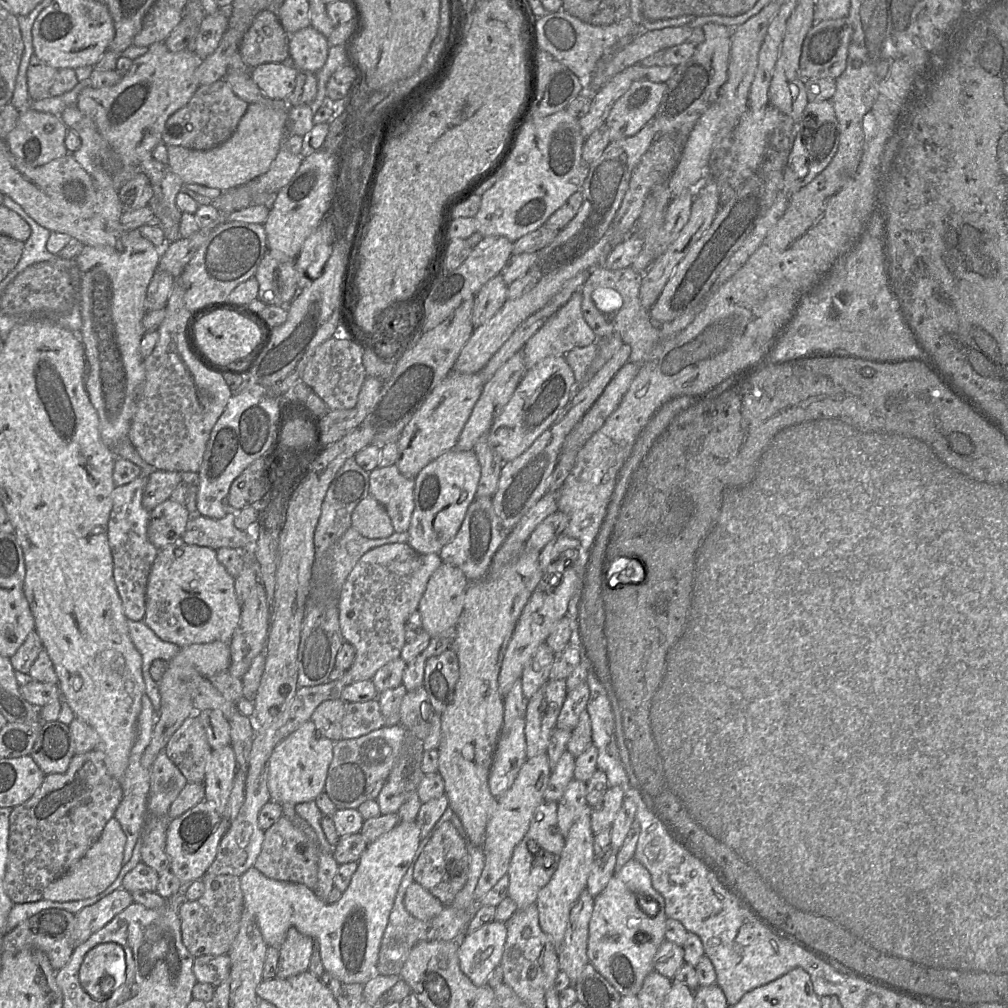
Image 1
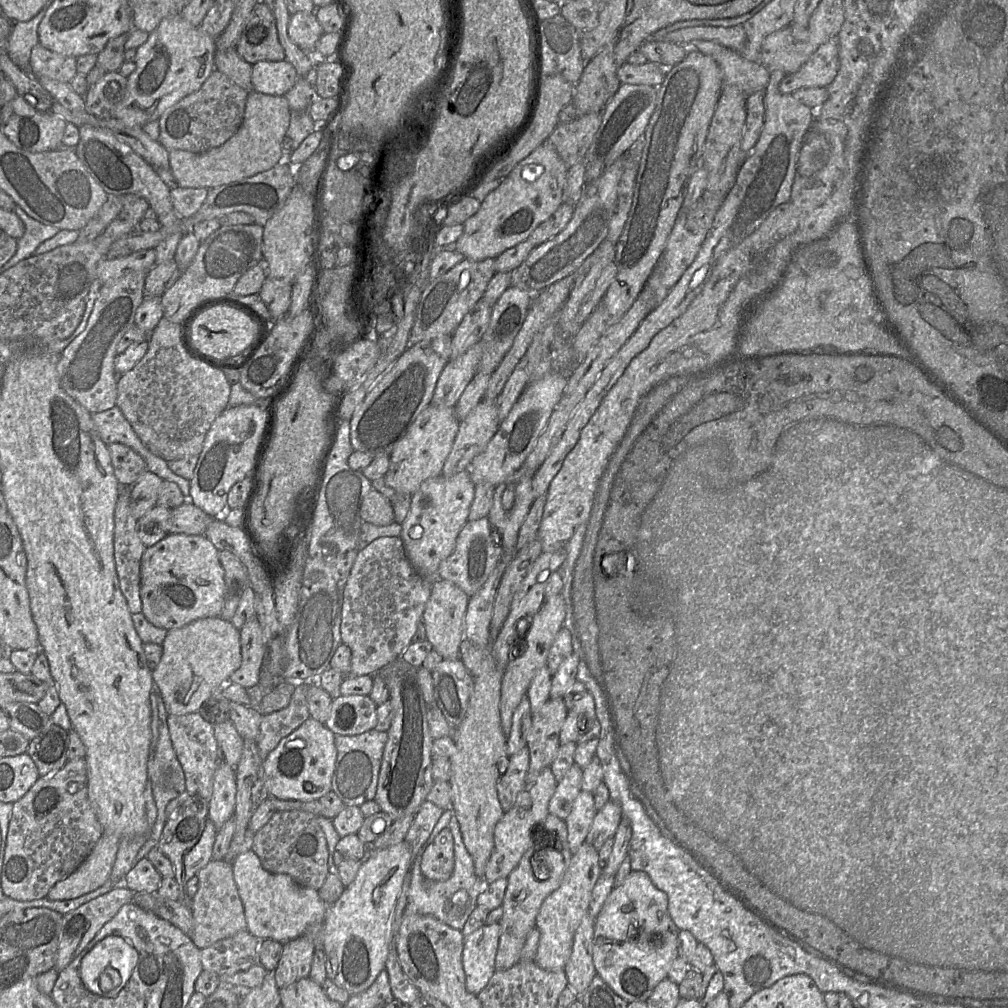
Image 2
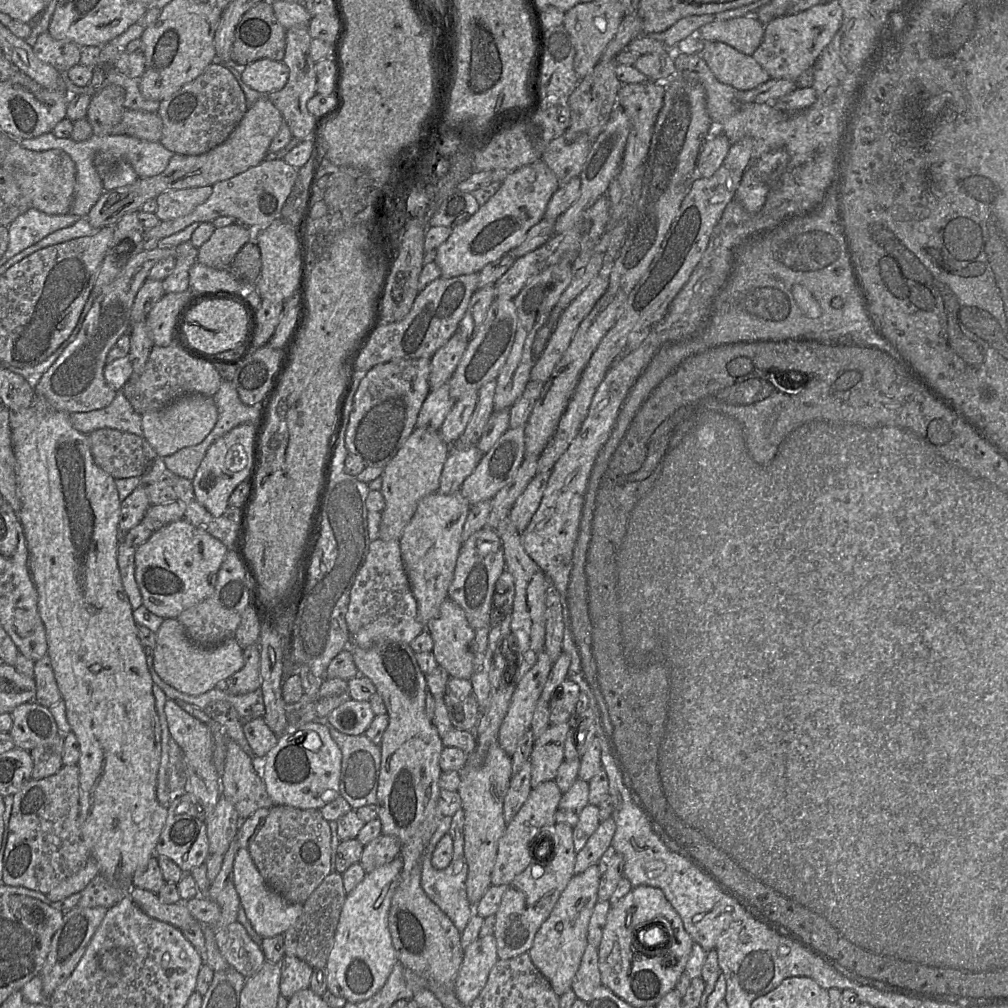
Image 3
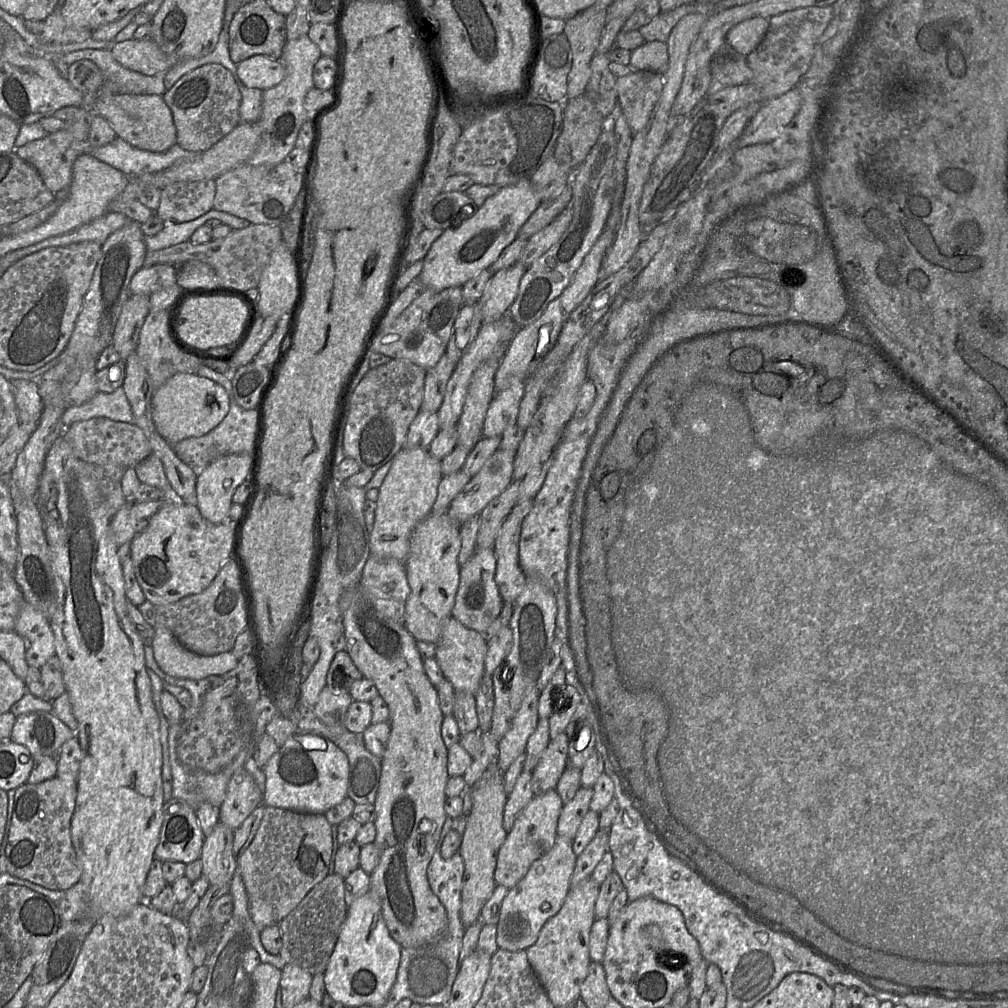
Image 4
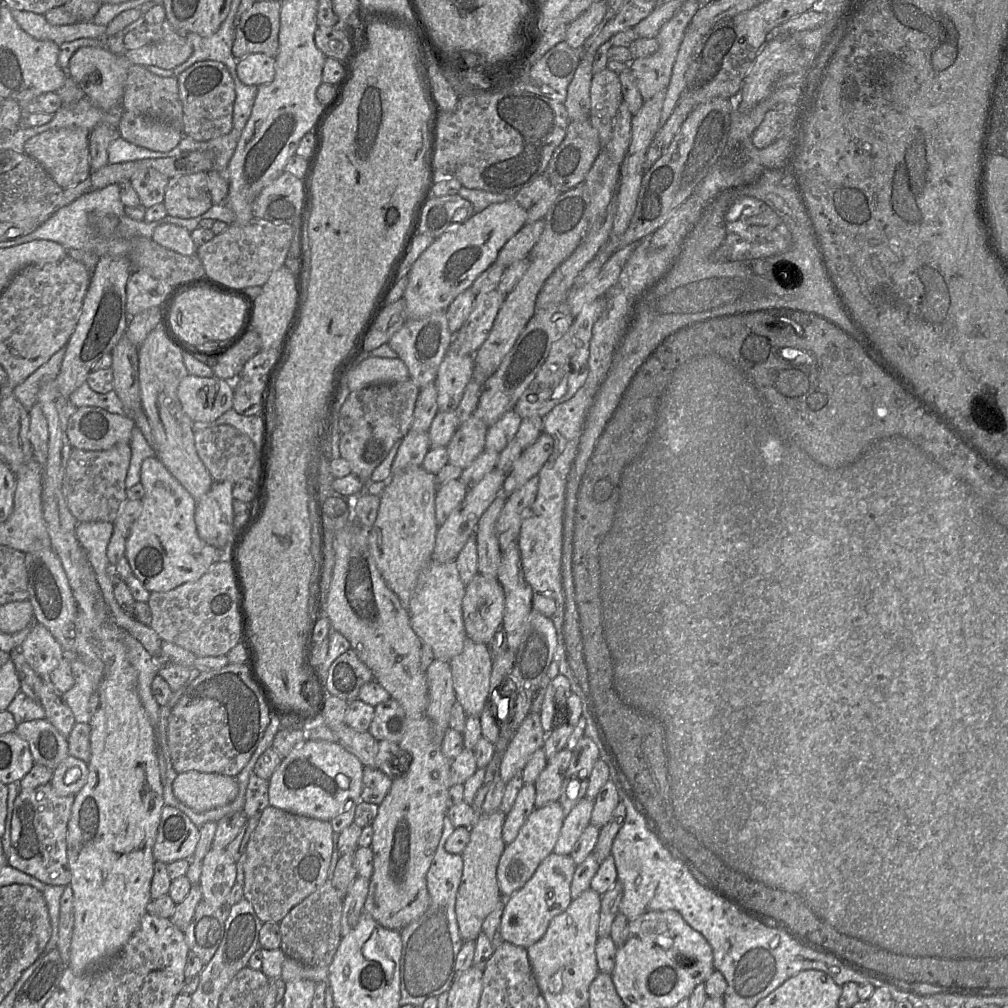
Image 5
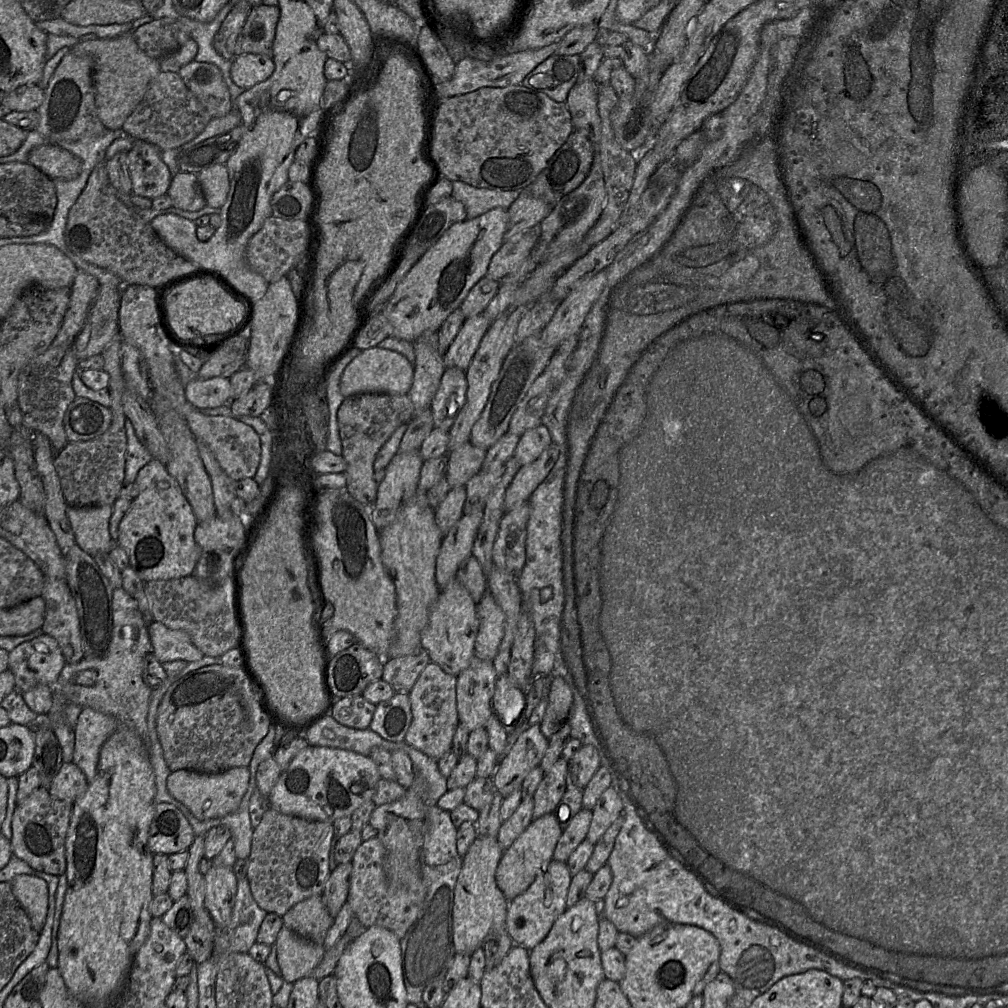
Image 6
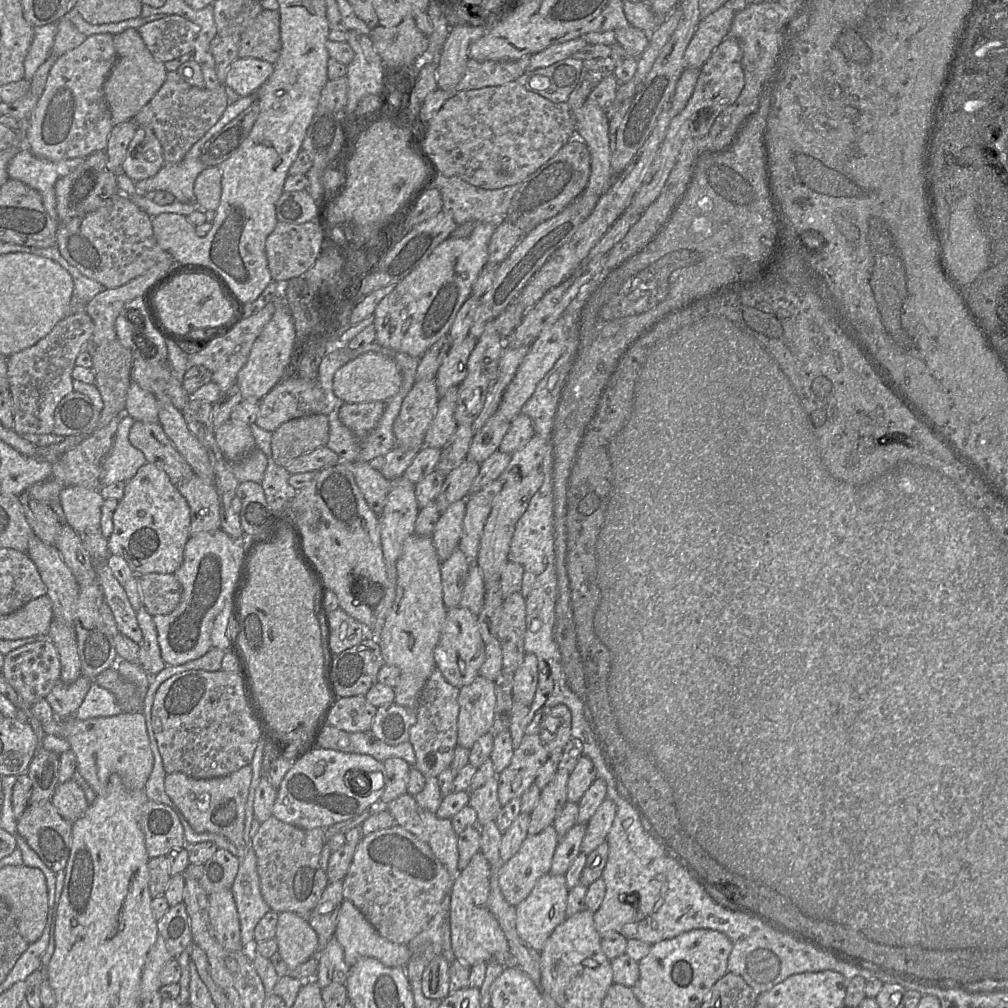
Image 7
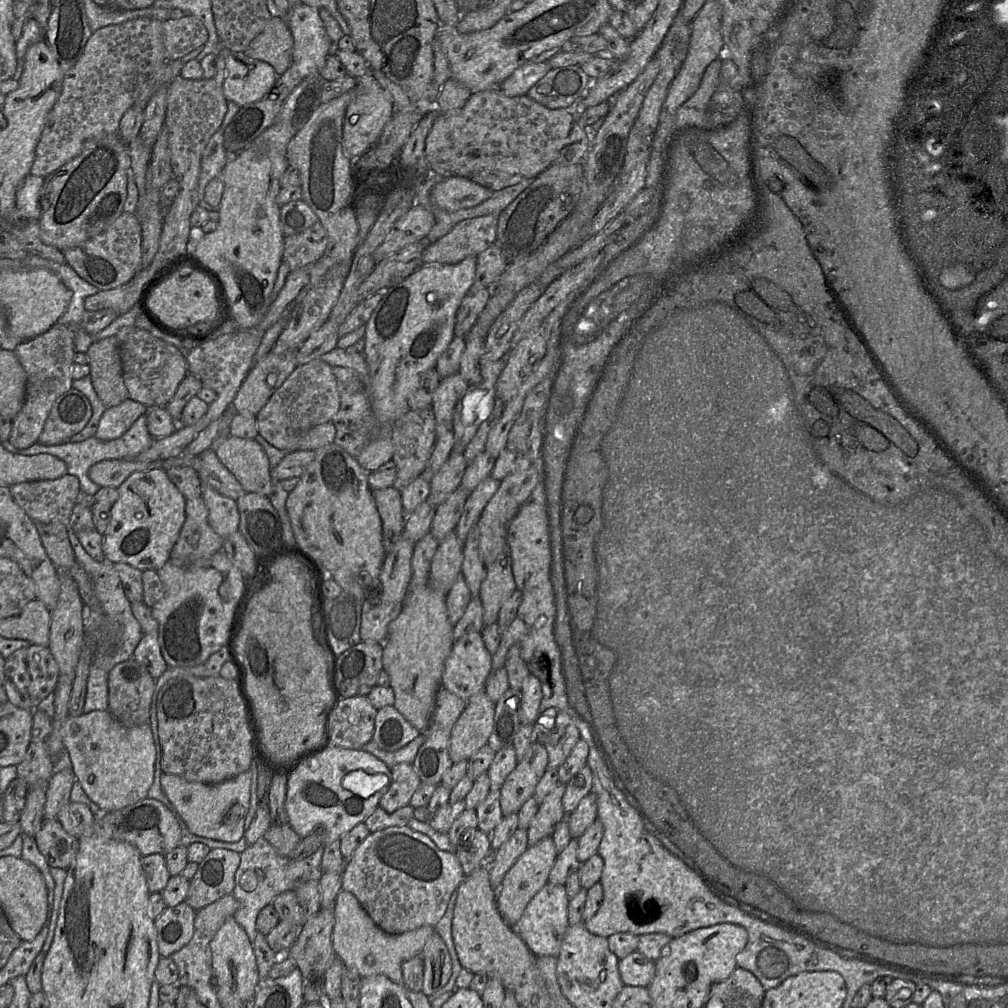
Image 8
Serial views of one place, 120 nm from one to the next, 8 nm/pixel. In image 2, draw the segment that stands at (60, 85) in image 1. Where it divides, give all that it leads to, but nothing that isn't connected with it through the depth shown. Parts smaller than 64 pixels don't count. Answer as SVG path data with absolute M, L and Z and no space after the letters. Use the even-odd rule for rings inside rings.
M38 43L30 54L29 69L37 78L48 77L70 83L78 73L76 62L75 57L53 52Z

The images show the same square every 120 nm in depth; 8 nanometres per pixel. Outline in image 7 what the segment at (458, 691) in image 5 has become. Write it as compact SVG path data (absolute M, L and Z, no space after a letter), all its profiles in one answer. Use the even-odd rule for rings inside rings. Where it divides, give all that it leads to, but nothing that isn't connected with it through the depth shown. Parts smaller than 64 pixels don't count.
M478 675L470 684L459 689L458 705L457 745L470 750L481 736L492 730L496 706L494 681Z

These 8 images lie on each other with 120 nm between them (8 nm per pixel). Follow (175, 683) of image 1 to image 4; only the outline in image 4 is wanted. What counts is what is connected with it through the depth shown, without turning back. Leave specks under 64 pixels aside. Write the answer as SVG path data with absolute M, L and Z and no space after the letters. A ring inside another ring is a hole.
M165 627L155 628L153 651L156 662L166 674L179 679L200 680L221 676L233 670L239 659L232 651L202 656L184 647Z

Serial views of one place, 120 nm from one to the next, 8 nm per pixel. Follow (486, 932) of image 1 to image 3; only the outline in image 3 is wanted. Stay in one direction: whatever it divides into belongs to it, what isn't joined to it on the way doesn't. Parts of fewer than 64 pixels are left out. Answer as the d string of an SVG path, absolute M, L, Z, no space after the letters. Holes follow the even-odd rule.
M494 935L480 936L464 949L454 992L465 1007L470 1007L483 990L497 960L497 944Z

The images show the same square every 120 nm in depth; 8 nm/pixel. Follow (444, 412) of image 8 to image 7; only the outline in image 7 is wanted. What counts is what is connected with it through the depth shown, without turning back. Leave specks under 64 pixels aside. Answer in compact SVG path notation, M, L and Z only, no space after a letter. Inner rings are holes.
M467 335L461 342L451 344L436 375L439 397L450 387L459 386L465 379L468 359L476 343L473 336Z

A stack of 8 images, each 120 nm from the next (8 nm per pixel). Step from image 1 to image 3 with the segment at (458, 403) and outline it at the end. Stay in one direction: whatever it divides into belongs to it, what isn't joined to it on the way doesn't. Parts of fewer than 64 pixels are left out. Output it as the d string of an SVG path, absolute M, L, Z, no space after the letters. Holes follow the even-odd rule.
M415 428L396 455L387 463L382 474L381 493L385 508L381 512L379 539L399 541L404 528L412 519L419 501L438 492L444 463L450 445L441 437L439 430Z

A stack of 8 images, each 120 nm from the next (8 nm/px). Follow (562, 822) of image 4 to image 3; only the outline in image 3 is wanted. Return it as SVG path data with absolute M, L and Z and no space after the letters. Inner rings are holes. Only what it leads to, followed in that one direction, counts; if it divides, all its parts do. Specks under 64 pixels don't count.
M578 778L569 790L562 794L555 813L555 821L574 827L581 811L589 804L588 796L588 782Z

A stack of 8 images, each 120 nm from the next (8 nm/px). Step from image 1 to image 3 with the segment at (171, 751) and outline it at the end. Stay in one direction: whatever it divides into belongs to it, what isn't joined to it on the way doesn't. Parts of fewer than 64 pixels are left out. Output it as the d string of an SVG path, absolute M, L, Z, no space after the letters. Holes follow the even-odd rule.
M167 699L164 713L168 730L174 741L181 747L185 760L185 793L193 796L200 806L201 819L206 819L214 811L221 796L220 776L213 763L214 742L211 731L205 723L184 711L174 700Z

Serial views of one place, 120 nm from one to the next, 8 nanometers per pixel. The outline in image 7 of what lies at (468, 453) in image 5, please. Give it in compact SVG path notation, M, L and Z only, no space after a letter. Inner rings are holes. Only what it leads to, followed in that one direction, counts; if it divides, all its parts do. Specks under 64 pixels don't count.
M466 458L457 468L446 475L440 493L435 499L441 514L454 502L469 496L471 485L479 469L479 463Z

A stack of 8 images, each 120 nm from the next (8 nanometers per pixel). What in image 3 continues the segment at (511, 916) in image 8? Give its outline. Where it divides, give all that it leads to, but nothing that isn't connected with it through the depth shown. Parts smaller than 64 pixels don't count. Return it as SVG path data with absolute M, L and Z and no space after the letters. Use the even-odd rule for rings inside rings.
M554 780L546 781L538 786L531 789L531 792L524 802L518 813L514 816L514 818L507 823L505 831L498 843L497 856L495 865L491 874L491 884L492 885L509 885L509 883L522 871L524 871L527 866L532 862L534 855L532 854L532 839L535 837L540 837L541 835L549 836L549 842L551 844L551 848L553 846L553 842L550 840L551 838L551 829L557 823L555 821L555 813L559 804L559 801L562 796L562 792L557 786Z

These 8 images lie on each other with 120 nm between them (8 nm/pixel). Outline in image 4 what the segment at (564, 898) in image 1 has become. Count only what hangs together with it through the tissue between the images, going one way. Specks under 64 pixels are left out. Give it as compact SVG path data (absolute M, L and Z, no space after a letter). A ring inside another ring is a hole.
M592 877L571 887L560 910L543 925L537 941L526 949L534 973L555 1007L580 999L580 987L592 961L589 953L590 931L595 916L595 903L600 885Z

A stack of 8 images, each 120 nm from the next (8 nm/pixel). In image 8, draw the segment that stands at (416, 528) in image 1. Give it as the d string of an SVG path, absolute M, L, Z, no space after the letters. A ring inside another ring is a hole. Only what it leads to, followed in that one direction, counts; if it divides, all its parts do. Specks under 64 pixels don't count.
M469 632L454 641L452 650L445 660L442 686L467 701L484 690L485 683L492 671L492 656L485 647L481 632Z

